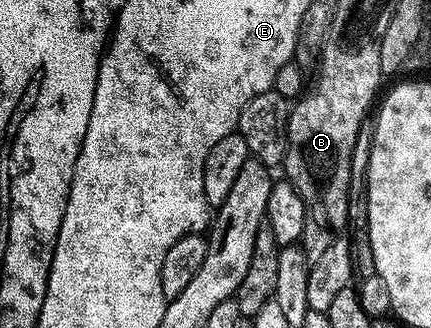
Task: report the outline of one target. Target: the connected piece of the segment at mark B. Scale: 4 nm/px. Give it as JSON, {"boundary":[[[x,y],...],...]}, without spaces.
{"boundary":[[[335,44],[329,46],[329,52],[325,53],[327,66],[317,67],[319,80],[315,84],[315,92],[308,93],[290,107],[287,115],[287,154],[281,167],[282,173],[287,173],[284,174],[286,181],[299,189],[305,204],[301,245],[308,263],[321,260],[325,248],[329,248],[329,244],[346,231],[353,144],[357,144],[357,132],[376,105],[380,93],[379,81],[384,77],[381,72],[381,48]]]}

